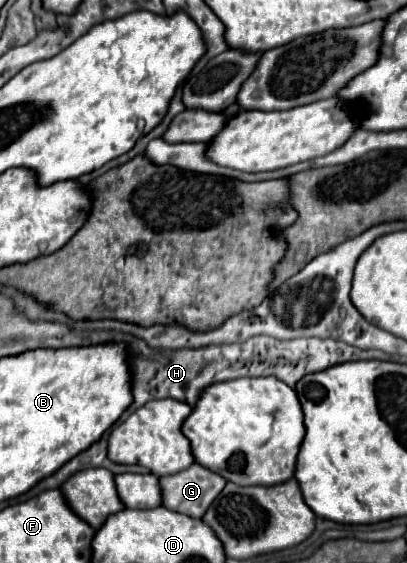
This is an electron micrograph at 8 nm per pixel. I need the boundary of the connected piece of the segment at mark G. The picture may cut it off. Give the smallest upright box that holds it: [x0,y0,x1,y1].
[161,464,225,518]

